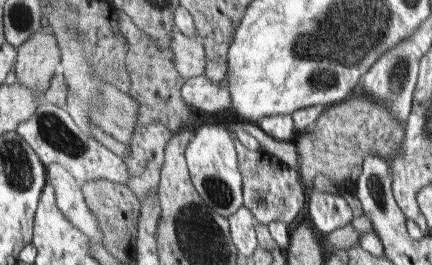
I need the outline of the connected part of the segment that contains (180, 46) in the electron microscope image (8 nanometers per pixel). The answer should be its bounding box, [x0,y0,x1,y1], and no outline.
[169,29,206,79]

